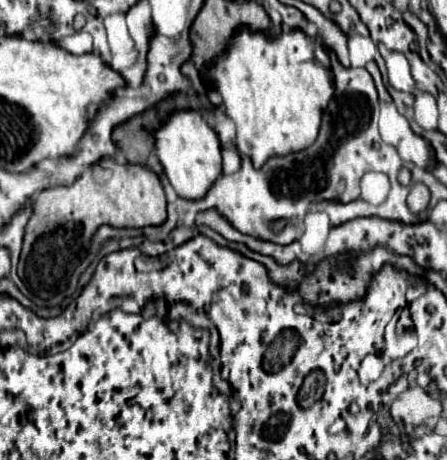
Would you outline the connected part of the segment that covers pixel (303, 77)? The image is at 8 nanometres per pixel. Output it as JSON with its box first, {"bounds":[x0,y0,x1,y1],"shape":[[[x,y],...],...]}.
{"bounds":[204,28,334,168],"shape":[[[240,28],[238,36],[234,36],[234,40],[230,42],[226,56],[222,56],[222,60],[214,60],[214,64],[210,64],[204,74],[208,76],[214,92],[222,98],[226,114],[236,122],[238,150],[250,156],[256,168],[262,168],[266,160],[274,156],[300,152],[314,144],[320,130],[322,112],[334,94],[330,56],[320,42],[310,40],[302,30],[282,32],[276,38],[262,32],[252,34],[248,28]]]}

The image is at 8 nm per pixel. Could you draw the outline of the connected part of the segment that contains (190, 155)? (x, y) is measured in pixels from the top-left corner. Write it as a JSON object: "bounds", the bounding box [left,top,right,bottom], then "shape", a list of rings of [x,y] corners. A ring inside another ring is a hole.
{"bounds":[156,112,222,200],"shape":[[[178,112],[178,116],[170,116],[170,120],[166,120],[166,124],[162,124],[162,128],[158,128],[156,156],[162,162],[164,172],[166,172],[168,180],[170,180],[170,184],[174,186],[174,190],[178,192],[178,196],[186,198],[186,200],[204,198],[208,188],[222,174],[222,154],[220,154],[218,134],[208,126],[208,122],[204,120],[204,116],[200,112]]]}

